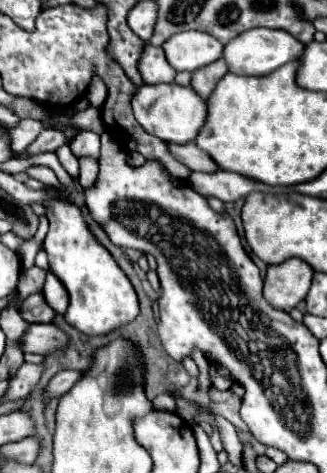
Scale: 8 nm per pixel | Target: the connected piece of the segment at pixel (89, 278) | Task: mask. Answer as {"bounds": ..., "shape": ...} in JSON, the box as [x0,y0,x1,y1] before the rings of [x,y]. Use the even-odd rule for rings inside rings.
{"bounds":[44,198,140,336],"shape":[[[60,198],[50,200],[46,208],[50,230],[44,240],[44,250],[50,260],[50,272],[60,278],[70,294],[70,306],[64,314],[66,322],[88,336],[104,336],[130,324],[140,312],[138,294],[112,254],[96,242],[80,208]]]}

